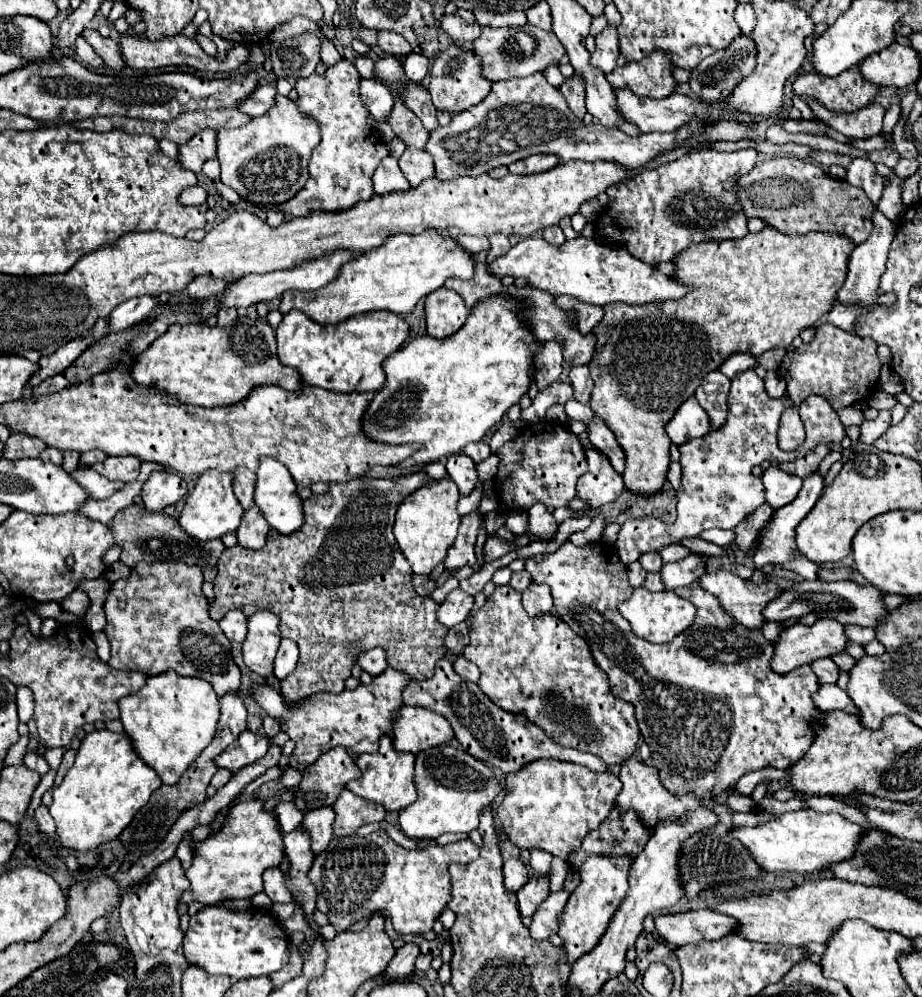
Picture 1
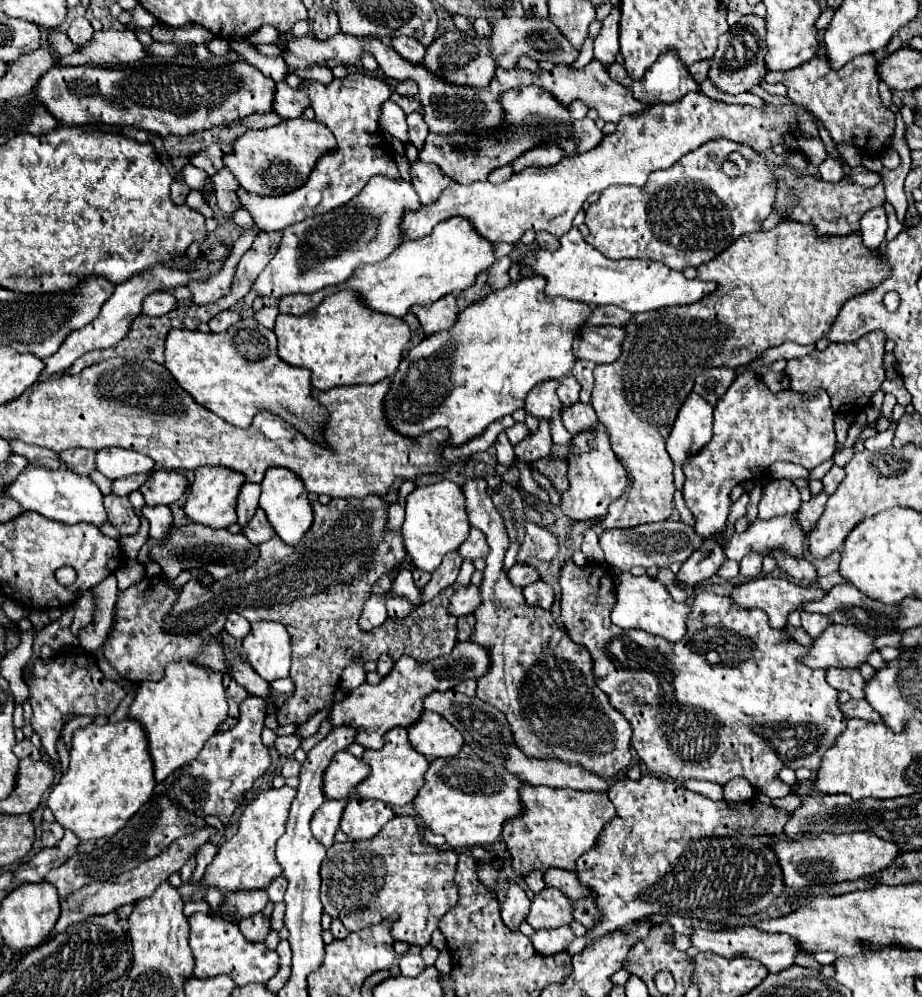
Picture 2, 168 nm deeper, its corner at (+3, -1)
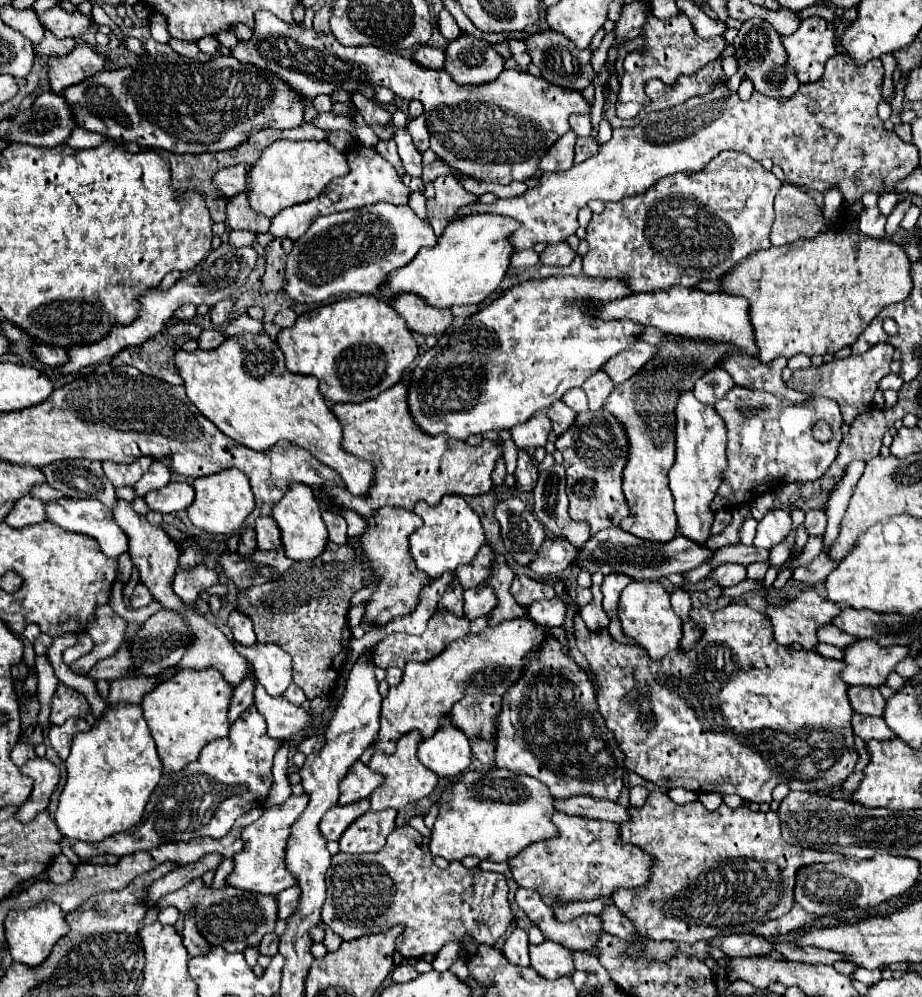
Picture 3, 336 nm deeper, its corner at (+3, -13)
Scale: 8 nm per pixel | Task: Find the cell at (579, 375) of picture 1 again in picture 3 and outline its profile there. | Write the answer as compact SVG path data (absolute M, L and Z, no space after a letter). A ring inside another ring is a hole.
M596 372L596 374L592 374L584 384L582 384L582 390L586 392L586 396L588 396L588 404L590 404L590 410L600 410L602 408L602 402L604 402L604 398L610 394L610 390L612 390L612 380L608 378L608 374L606 372Z

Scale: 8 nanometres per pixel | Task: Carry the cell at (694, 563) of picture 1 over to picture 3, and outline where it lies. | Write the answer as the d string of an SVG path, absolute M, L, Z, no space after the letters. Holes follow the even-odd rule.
M720 564L708 576L716 584L720 584L722 588L728 588L728 586L734 586L734 584L738 584L738 582L742 582L746 578L746 566L740 566L740 564Z

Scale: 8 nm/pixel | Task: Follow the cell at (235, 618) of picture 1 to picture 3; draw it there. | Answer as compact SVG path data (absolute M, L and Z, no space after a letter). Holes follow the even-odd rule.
M232 612L230 618L228 618L228 626L234 634L234 640L242 646L252 646L256 642L256 636L254 636L254 630L252 630L252 620L250 618L244 618L244 614L240 612Z

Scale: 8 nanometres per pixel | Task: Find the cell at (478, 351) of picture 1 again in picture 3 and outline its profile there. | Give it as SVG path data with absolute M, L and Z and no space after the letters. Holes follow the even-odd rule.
M560 276L560 278L536 278L526 280L492 304L484 306L478 314L460 320L440 340L438 346L428 350L412 372L408 384L408 410L416 426L430 436L448 434L456 440L466 440L474 434L486 434L490 430L510 430L520 422L532 418L534 412L550 408L552 402L560 400L566 390L582 386L584 380L598 372L612 356L632 346L642 326L634 322L604 322L580 310L578 300L608 302L632 294L624 282L596 280L588 276Z

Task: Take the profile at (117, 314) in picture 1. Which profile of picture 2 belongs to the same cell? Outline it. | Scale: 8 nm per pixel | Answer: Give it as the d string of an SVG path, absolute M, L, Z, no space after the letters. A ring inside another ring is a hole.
M170 292L150 294L142 304L142 314L146 314L146 316L164 316L170 310L174 310L176 304L178 304L178 300Z

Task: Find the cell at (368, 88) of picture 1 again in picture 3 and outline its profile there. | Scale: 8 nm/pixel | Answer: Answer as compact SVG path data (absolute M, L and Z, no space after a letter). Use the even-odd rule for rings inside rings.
M394 128L394 142L398 146L398 154L402 158L404 170L410 176L420 178L420 174L422 174L422 156L416 150L416 146L412 144L412 138L410 138L408 130L406 128Z

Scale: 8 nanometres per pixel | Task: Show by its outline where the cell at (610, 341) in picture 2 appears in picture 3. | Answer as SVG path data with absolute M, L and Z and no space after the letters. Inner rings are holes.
M636 340L632 344L632 348L612 356L604 364L602 370L612 378L614 384L622 384L632 374L636 374L636 370L640 370L640 366L644 366L644 362L648 362L648 358L652 358L652 354L656 354L656 346L642 342L642 340Z

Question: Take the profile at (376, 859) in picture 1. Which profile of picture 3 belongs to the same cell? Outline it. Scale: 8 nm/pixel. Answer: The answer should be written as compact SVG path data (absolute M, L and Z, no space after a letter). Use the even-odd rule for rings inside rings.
M412 826L396 828L384 848L374 854L336 854L326 874L326 902L322 906L322 920L342 940L354 940L356 936L386 932L396 924L404 924L404 936L398 938L398 952L406 958L422 958L424 954L436 954L446 942L456 940L464 934L476 938L478 944L494 944L508 928L512 910L508 904L508 884L504 874L484 872L480 868L468 870L460 862L450 862L448 868L438 868L432 862L428 850L428 838L424 838Z

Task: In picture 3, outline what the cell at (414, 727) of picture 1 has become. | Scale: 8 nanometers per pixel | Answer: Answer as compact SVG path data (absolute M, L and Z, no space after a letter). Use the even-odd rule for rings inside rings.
M452 724L440 726L432 738L424 738L418 744L418 760L438 776L458 776L472 762L468 738Z

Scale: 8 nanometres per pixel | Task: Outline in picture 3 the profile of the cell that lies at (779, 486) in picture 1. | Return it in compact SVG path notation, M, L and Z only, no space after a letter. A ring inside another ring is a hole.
M770 510L760 522L754 538L754 546L772 550L776 544L780 544L792 530L792 514L788 510Z

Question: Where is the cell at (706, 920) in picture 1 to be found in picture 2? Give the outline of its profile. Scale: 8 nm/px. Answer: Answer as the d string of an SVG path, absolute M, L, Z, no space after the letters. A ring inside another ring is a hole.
M736 926L736 928L728 928L728 930L720 930L720 932L708 932L708 930L696 928L696 932L690 940L694 946L698 946L698 950L710 950L722 958L738 958L738 956L754 958L770 974L778 974L780 970L794 966L796 954L802 952L802 946L800 946L800 942L796 942L796 938L792 938L788 934L768 934L754 926Z

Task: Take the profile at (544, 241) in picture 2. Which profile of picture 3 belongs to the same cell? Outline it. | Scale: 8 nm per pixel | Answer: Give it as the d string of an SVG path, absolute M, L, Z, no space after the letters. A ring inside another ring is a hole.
M566 242L556 244L556 246L546 246L546 250L540 254L540 264L548 264L548 266L568 266L574 260L576 252L572 252L570 246L566 246Z

